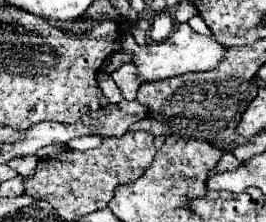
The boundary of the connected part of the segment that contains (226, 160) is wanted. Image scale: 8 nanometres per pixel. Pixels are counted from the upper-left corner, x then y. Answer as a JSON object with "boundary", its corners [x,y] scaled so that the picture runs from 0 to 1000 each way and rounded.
{"boundary":[[[846,689],[846,698],[831,707],[831,725],[820,725],[808,761],[786,775],[778,802],[793,797],[793,788],[831,779],[831,770],[846,770],[846,761],[883,761],[891,743],[906,743],[906,734],[898,734],[898,725],[876,707],[876,689]]]}

